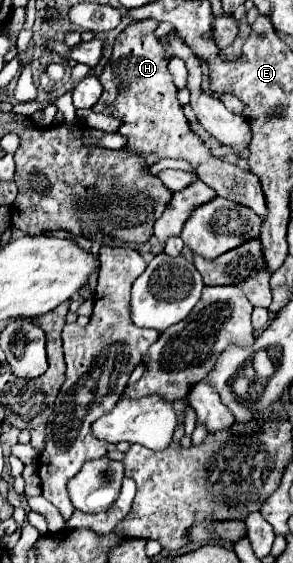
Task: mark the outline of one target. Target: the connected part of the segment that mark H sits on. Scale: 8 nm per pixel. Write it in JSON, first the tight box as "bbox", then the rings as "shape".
{"bbox":[92,20,268,218],"shape":[[[144,20],[128,24],[118,34],[112,58],[106,64],[104,72],[98,76],[104,86],[102,98],[96,102],[92,110],[106,116],[118,116],[124,120],[118,132],[128,138],[126,150],[136,154],[154,152],[162,158],[182,158],[198,170],[198,178],[206,182],[212,190],[216,190],[218,196],[250,206],[258,216],[264,218],[268,214],[268,208],[256,174],[250,174],[248,170],[214,158],[210,154],[210,148],[190,130],[182,106],[176,98],[178,88],[174,86],[172,74],[168,72],[170,54],[160,44],[160,38],[156,38],[156,28],[156,20]]]}

